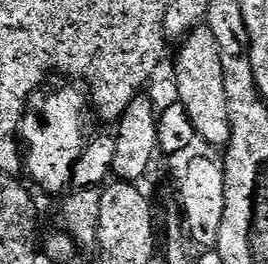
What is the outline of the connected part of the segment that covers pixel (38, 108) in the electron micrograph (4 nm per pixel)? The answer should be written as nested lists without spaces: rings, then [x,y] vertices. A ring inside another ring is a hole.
[[[74,89],[58,91],[48,99],[33,100],[32,106],[22,116],[22,126],[20,128],[20,143],[24,148],[24,171],[30,174],[40,186],[46,191],[62,191],[72,183],[74,165],[82,156],[82,149],[88,142],[86,135],[86,107],[88,111],[87,98]]]

